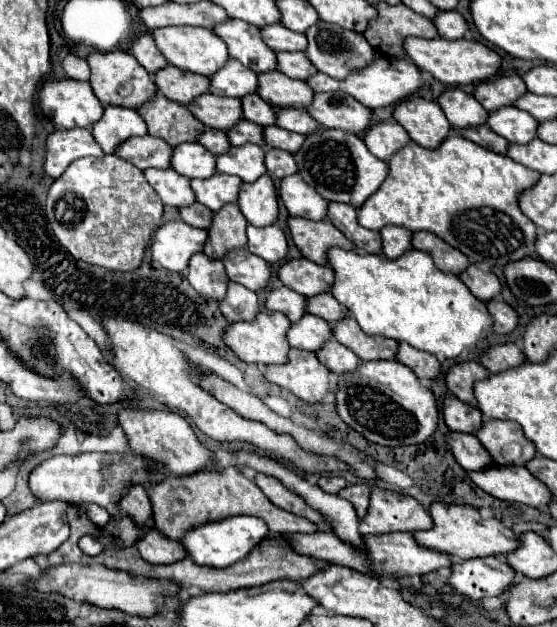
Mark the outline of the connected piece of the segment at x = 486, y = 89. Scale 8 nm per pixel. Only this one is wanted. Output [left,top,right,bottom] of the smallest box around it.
[474,76,528,112]

